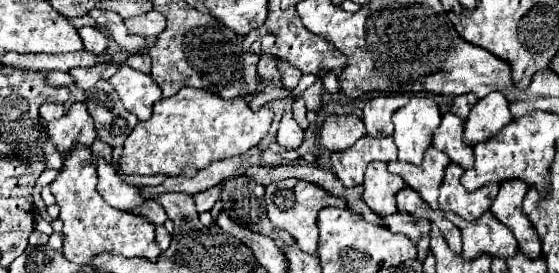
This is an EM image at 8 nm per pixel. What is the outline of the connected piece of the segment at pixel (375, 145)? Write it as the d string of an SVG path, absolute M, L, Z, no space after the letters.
M366 134L360 140L356 140L354 146L342 152L332 152L330 156L332 170L344 186L360 184L364 178L366 164L372 160L382 160L382 162L396 160L396 144L392 136L372 138Z

